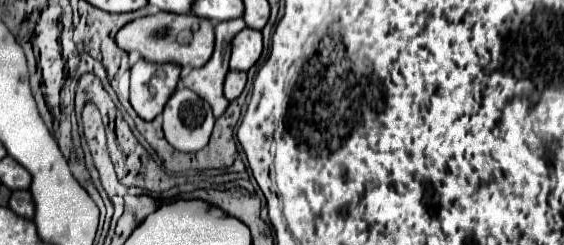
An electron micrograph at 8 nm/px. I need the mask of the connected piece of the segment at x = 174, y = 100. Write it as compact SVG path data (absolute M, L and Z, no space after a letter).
M179 87L167 101L163 113L165 139L183 153L201 151L209 143L215 117L207 101L187 87Z

